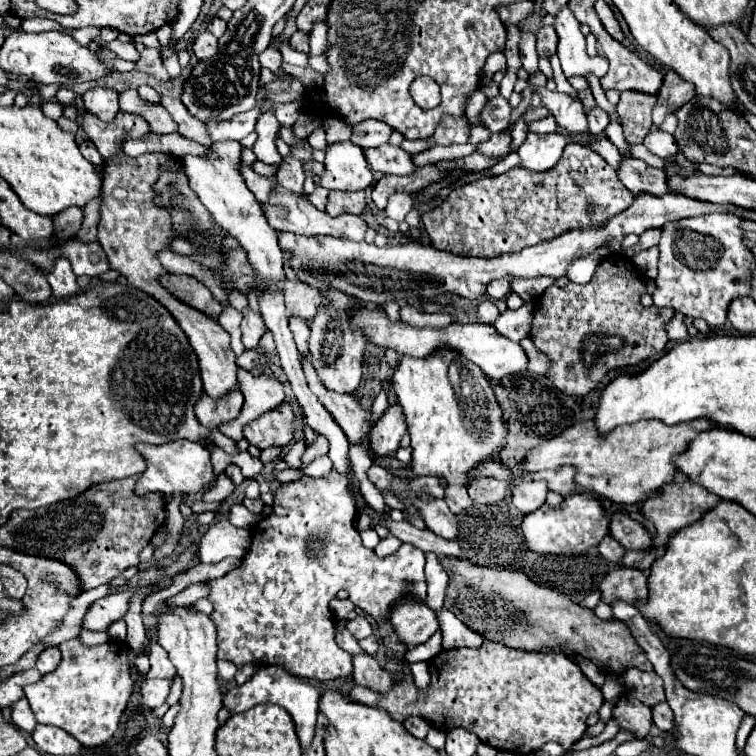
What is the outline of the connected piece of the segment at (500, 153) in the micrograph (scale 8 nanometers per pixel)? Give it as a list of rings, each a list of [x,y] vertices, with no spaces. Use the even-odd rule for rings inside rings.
[[[502,131],[498,135],[492,135],[488,141],[478,143],[476,151],[490,159],[504,159],[510,153],[510,147],[512,147],[512,135],[510,131]]]

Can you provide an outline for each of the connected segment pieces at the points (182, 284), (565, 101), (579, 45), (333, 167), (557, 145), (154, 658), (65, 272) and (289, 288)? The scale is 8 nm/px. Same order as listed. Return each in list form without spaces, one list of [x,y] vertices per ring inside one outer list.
[[[164,273],[162,277],[158,277],[158,283],[166,291],[170,291],[176,299],[184,301],[186,305],[192,305],[194,309],[198,309],[210,317],[218,317],[222,313],[222,305],[212,297],[208,287],[190,275]]]
[[[528,81],[528,87],[536,95],[540,95],[546,109],[556,117],[558,125],[564,127],[568,133],[586,133],[588,131],[584,109],[570,95],[558,93],[558,91],[548,91],[546,87],[536,87],[530,81]]]
[[[564,7],[556,15],[556,25],[558,33],[558,57],[562,63],[562,71],[566,79],[578,77],[578,75],[588,75],[594,73],[600,77],[608,71],[608,61],[606,57],[588,57],[586,55],[586,45],[584,45],[584,35],[580,33],[580,23],[576,17],[572,17],[570,9]]]
[[[352,141],[330,143],[324,149],[326,171],[322,177],[322,187],[340,191],[360,191],[372,183],[372,171],[366,163],[362,147]]]
[[[528,133],[524,143],[518,147],[522,167],[530,171],[552,169],[558,163],[566,143],[568,143],[566,135],[562,133],[546,133],[546,135]]]
[[[154,641],[150,643],[148,659],[150,659],[150,671],[146,673],[146,679],[172,679],[176,675],[176,669],[174,669],[172,661],[168,659],[166,649],[162,649]]]
[[[58,257],[54,261],[54,267],[46,277],[48,277],[48,283],[52,287],[54,297],[70,297],[70,295],[76,295],[80,291],[78,283],[76,283],[76,275],[70,267],[70,261],[64,257]]]
[[[290,281],[284,283],[284,293],[286,293],[286,311],[288,317],[296,311],[306,323],[310,323],[318,311],[318,307],[324,303],[324,297],[318,293],[318,289],[310,285],[294,285]]]

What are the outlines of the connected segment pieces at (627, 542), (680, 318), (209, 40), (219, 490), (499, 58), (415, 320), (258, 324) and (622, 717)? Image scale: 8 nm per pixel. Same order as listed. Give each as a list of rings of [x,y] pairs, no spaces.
[[[616,511],[610,519],[610,535],[626,549],[646,549],[650,547],[650,535],[638,523],[632,519],[626,511]]]
[[[674,313],[674,317],[666,323],[666,333],[672,341],[686,341],[688,339],[688,329],[684,323],[684,315],[682,313]]]
[[[208,31],[200,33],[194,41],[194,55],[202,61],[208,61],[208,59],[214,59],[216,53],[218,53],[218,39],[214,35],[210,35]]]
[[[220,473],[216,477],[216,485],[214,489],[210,489],[210,493],[204,493],[204,501],[224,501],[230,493],[234,491],[234,483],[226,473]]]
[[[492,53],[488,57],[488,61],[484,65],[484,71],[482,71],[482,79],[490,81],[496,71],[506,71],[506,57],[502,53]]]
[[[402,307],[400,321],[410,327],[446,327],[456,319],[450,313],[420,313],[412,307]]]
[[[250,307],[244,309],[242,315],[244,315],[242,325],[240,325],[240,329],[242,329],[242,343],[244,343],[246,349],[256,349],[262,333],[266,329],[266,325],[262,321],[262,315],[256,313],[256,311],[252,311]]]
[[[622,697],[614,707],[614,717],[620,723],[620,729],[630,729],[644,739],[652,727],[652,709],[638,701],[636,697]]]

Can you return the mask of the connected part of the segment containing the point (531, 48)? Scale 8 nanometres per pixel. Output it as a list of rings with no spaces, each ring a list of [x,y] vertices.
[[[522,31],[522,39],[520,39],[520,59],[522,59],[522,67],[528,71],[528,75],[536,75],[538,69],[538,51],[536,51],[536,39],[532,33]]]

